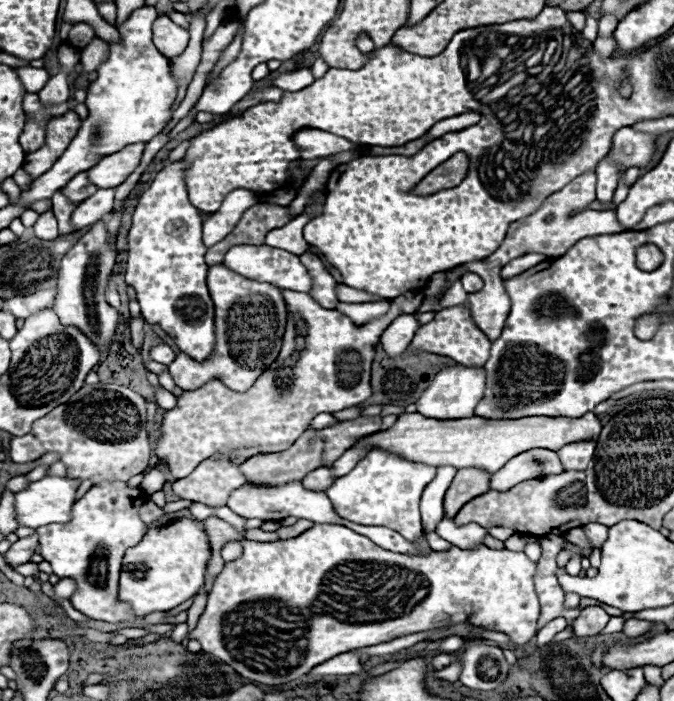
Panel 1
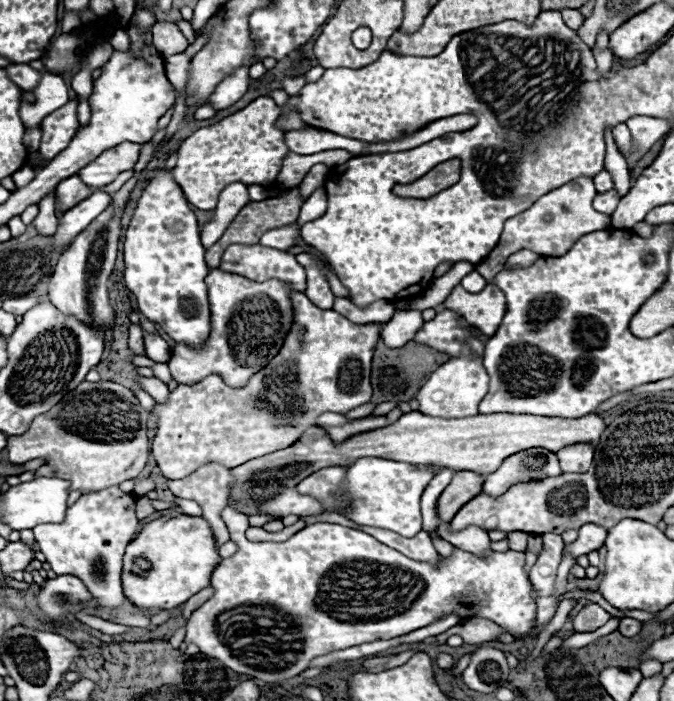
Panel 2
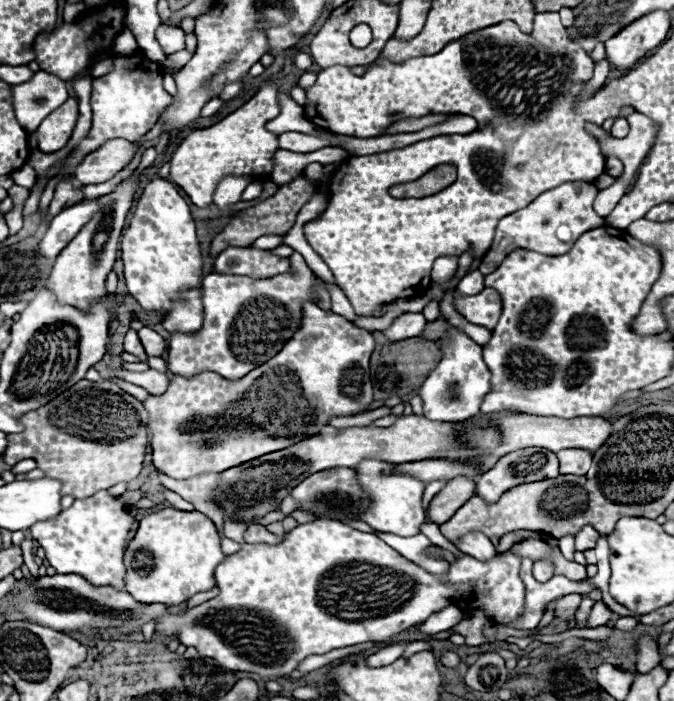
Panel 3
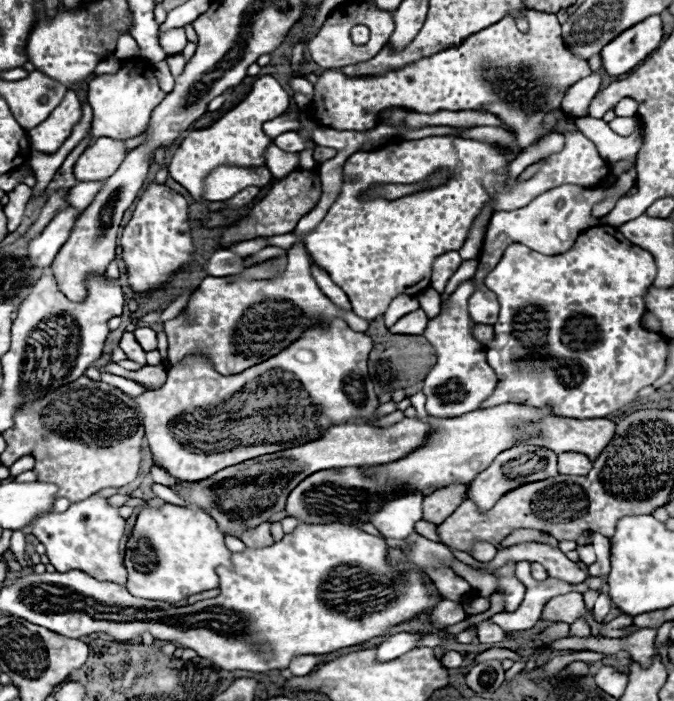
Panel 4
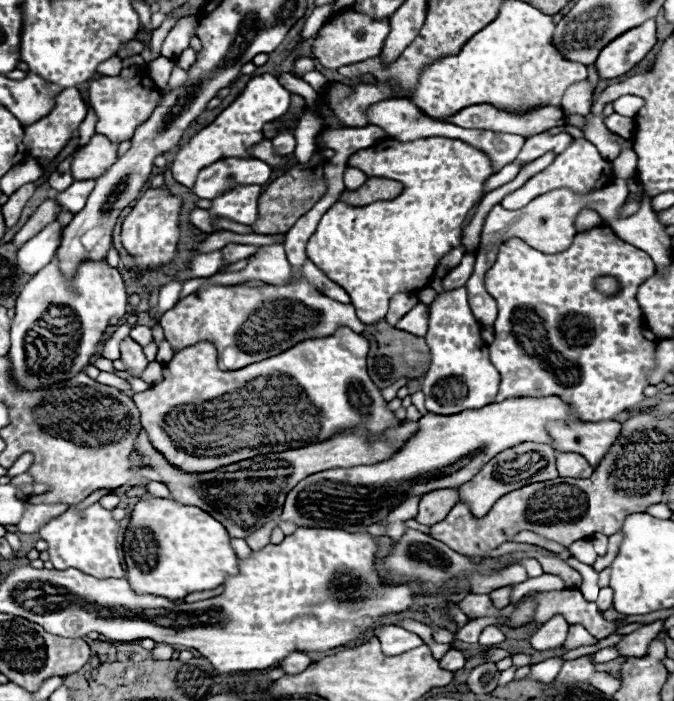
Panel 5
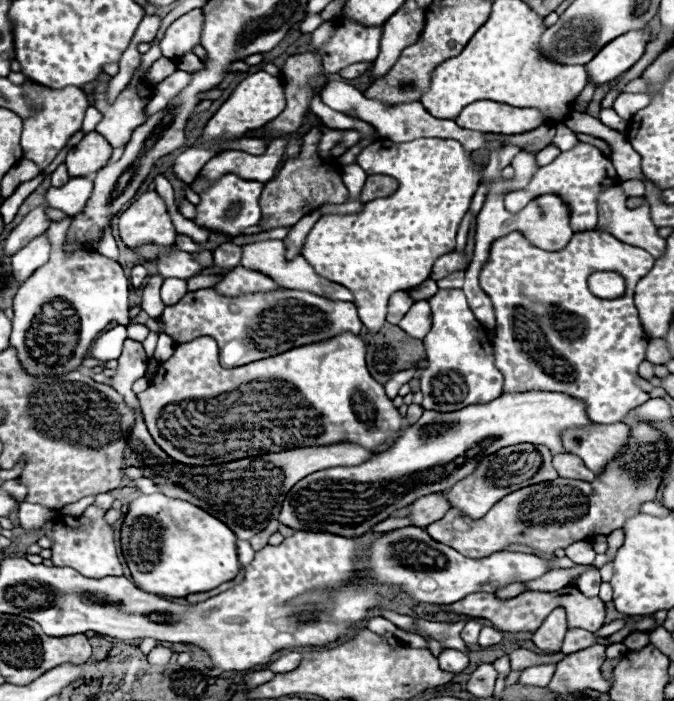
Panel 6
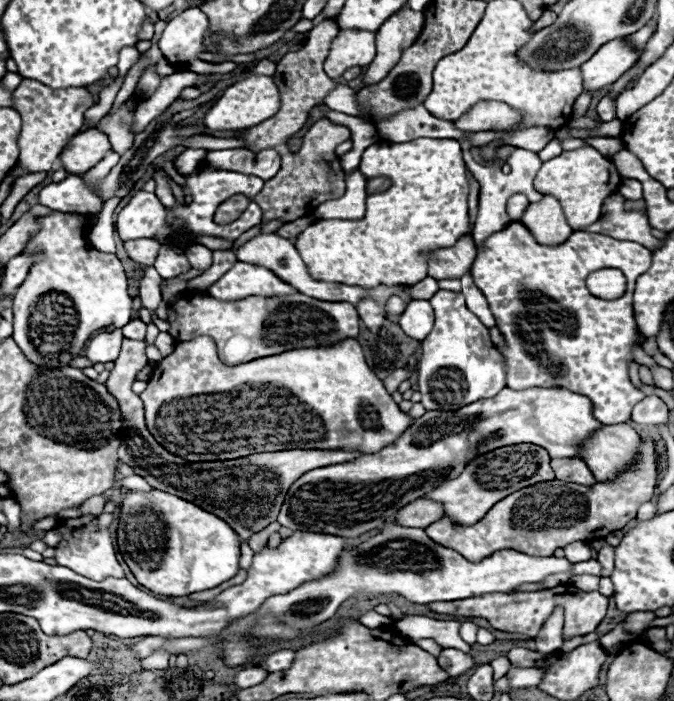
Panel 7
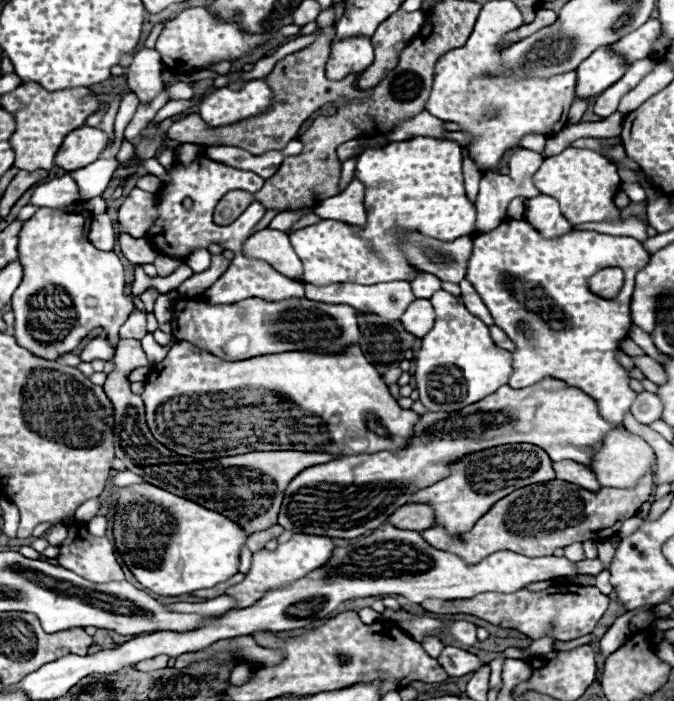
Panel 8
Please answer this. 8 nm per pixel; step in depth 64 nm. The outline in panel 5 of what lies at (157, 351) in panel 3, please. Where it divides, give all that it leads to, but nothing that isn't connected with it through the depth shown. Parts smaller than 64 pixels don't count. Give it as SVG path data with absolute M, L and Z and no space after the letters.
M134 326L130 332L132 332L130 338L136 340L138 344L142 344L142 346L146 346L152 340L152 332L150 332L148 326Z

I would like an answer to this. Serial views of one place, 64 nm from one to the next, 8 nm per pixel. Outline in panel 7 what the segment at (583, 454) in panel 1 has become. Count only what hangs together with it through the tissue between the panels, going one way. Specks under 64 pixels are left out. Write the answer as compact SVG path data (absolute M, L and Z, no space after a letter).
M552 460L552 470L556 472L558 480L578 482L584 486L596 484L592 472L588 470L588 466L582 460Z

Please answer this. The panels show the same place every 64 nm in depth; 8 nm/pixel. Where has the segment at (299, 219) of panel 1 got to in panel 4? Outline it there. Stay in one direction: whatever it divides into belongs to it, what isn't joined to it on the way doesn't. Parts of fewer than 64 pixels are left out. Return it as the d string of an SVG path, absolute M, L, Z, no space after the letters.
M258 238L258 240L248 240L248 242L232 244L232 246L228 246L228 250L234 252L234 254L238 254L238 256L250 256L250 254L256 254L258 250L262 250L262 248L266 248L266 246L268 246L268 244L266 244L262 238Z

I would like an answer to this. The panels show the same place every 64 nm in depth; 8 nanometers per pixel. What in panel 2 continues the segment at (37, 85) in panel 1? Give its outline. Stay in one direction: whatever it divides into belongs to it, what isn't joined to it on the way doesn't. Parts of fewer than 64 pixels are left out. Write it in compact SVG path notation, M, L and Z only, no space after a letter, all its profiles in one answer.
M12 64L12 66L6 66L4 70L10 76L10 80L20 88L34 88L34 84L38 84L42 76L42 72L30 68L28 64Z

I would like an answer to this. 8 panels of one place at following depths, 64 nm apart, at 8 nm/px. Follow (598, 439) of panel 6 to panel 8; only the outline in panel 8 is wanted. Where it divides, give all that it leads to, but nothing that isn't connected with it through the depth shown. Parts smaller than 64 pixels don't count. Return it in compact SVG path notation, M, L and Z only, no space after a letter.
M612 432L606 436L602 450L598 452L598 460L594 460L594 472L602 486L612 488L634 488L638 480L646 474L656 470L656 454L654 450L636 434L630 432Z

